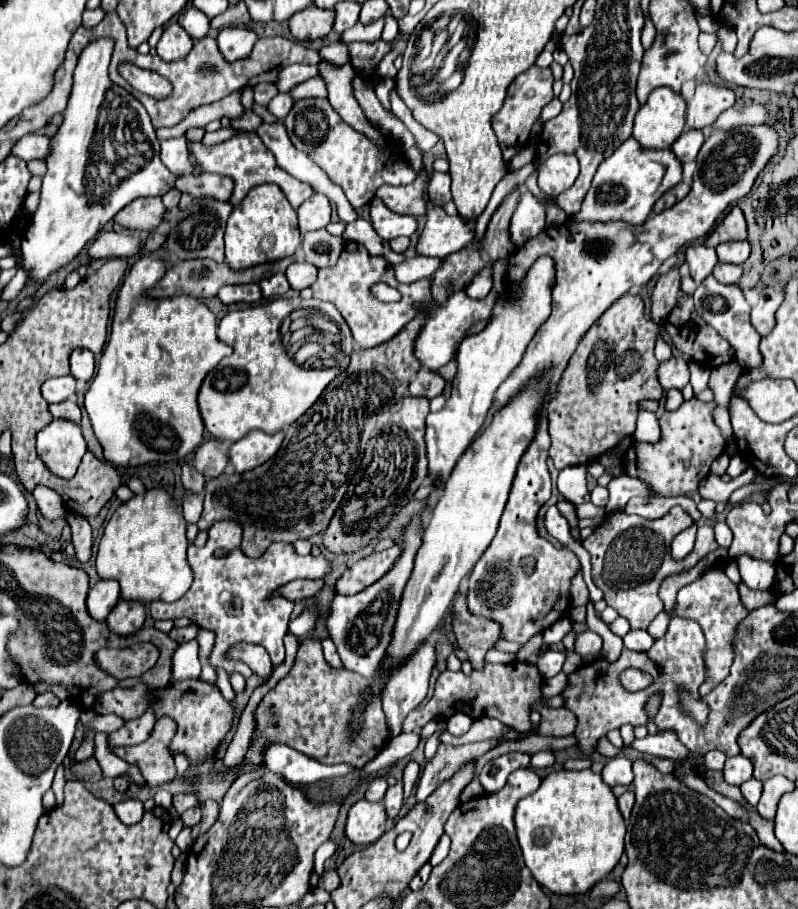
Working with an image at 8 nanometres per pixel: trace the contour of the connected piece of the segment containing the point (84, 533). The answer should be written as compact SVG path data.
M69 519L71 533L73 533L73 545L78 561L86 563L92 555L92 528L87 519Z

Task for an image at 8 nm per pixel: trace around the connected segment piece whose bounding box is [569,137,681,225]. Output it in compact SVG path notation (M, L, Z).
M629 137L617 151L613 151L611 157L607 157L591 183L591 189L587 191L581 211L571 215L571 223L581 223L581 221L625 221L631 225L641 225L649 219L649 213L655 205L655 201L675 187L681 181L681 163L675 159L671 149L661 149L661 151L649 151L643 149L637 139Z

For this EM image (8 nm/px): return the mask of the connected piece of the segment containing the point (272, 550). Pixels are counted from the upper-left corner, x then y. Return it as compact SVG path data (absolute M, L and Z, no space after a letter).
M219 521L209 529L209 539L205 547L189 545L187 561L193 569L193 585L181 599L173 603L153 601L149 611L153 619L173 619L173 617L189 617L199 627L207 627L215 633L215 645L211 655L207 657L211 667L225 669L231 673L241 673L243 677L251 677L251 669L247 665L237 665L227 661L223 653L235 641L249 641L263 645L271 655L271 663L277 667L285 659L283 635L287 633L287 623L293 611L293 603L271 595L277 587L307 577L327 577L333 565L323 557L301 557L295 553L289 543L273 543L261 557L251 559L241 551L241 527L237 523Z

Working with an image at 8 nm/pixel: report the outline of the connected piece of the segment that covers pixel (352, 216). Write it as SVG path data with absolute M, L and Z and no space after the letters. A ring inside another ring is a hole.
M277 120L277 123L274 124L262 123L261 127L257 129L257 135L271 149L271 153L275 155L277 165L281 169L285 169L287 173L291 173L293 177L297 177L305 183L311 183L315 192L324 194L335 203L339 219L343 223L355 221L359 217L357 211L353 211L353 207L347 203L341 187L331 183L321 167L317 167L303 151L293 147L282 120Z

